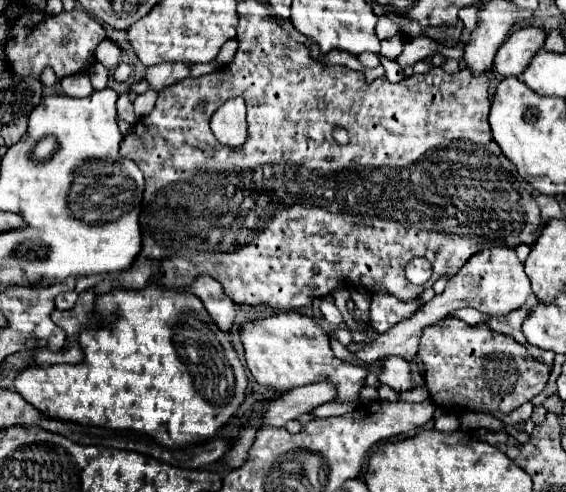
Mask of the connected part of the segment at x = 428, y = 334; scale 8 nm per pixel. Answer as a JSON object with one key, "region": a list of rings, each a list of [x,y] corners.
{"region":[[[446,317],[422,331],[418,357],[424,363],[424,381],[432,401],[446,409],[474,407],[510,413],[538,395],[550,377],[550,367],[530,357],[512,337],[498,335],[486,325],[472,327],[456,317]]]}

